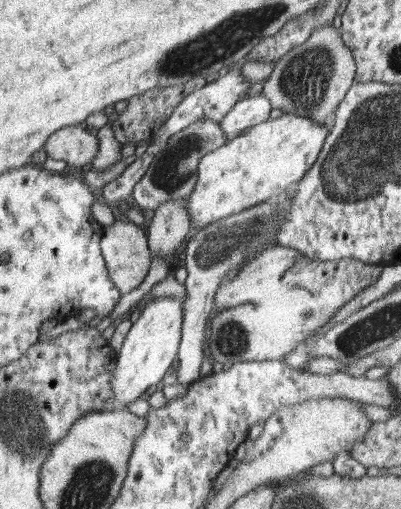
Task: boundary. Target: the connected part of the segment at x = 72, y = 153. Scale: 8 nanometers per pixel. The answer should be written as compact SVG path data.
M82 125L57 130L45 145L48 157L77 167L92 163L99 149L97 132Z

